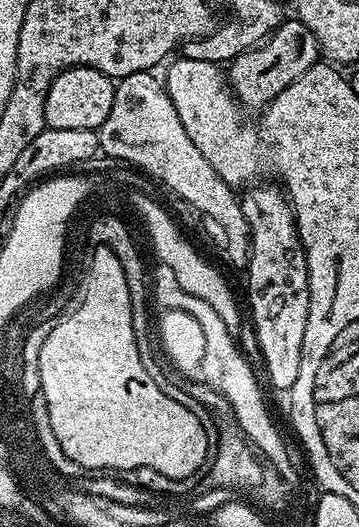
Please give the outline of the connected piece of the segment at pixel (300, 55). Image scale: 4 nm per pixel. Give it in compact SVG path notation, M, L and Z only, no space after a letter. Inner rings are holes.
M297 19L286 21L276 25L262 43L242 50L236 57L230 58L228 65L231 66L226 66L227 84L244 110L266 109L271 100L281 95L285 87L289 87L289 83L293 83L307 68L320 60L319 44L313 31L309 31L309 27L305 27L305 23Z

